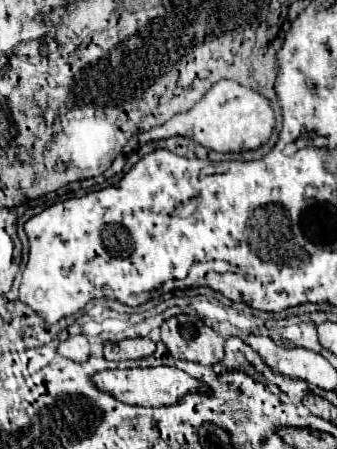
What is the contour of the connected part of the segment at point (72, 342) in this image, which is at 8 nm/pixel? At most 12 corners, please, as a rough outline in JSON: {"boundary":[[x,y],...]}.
{"boundary":[[83,334],[61,342],[59,356],[73,362],[89,358],[89,342]]}

